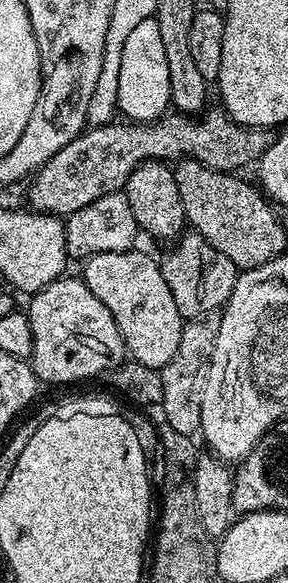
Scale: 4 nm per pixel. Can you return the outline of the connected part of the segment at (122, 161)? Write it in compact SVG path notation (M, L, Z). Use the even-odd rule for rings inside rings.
M206 108L199 119L182 115L176 111L148 123L110 123L86 128L80 137L76 137L67 147L60 149L52 159L41 166L35 173L37 182L29 189L28 204L38 213L52 213L54 217L67 219L75 211L95 203L108 193L119 193L124 190L131 171L140 167L142 161L176 162L178 159L202 161L207 167L222 171L241 171L244 165L258 160L267 148L267 133L263 129L249 129L245 125L235 123L224 108Z

